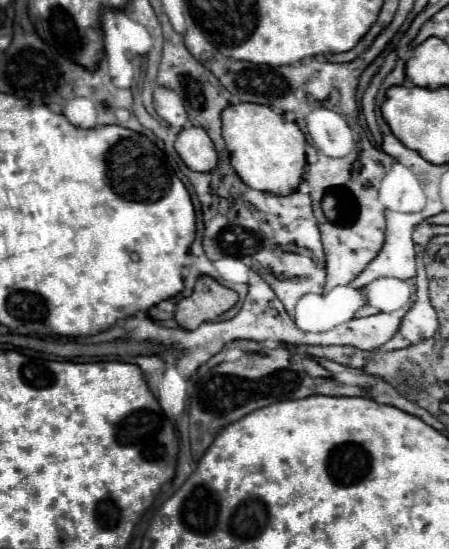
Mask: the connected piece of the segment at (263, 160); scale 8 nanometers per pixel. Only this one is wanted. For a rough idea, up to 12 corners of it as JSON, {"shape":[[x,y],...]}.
{"shape":[[270,106],[222,110],[234,170],[250,188],[296,190],[306,138]]}

